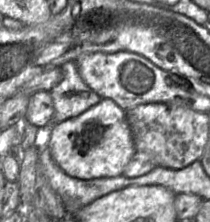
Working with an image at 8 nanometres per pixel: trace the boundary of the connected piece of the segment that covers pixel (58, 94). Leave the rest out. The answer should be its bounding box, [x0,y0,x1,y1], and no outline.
[49,61,102,125]

